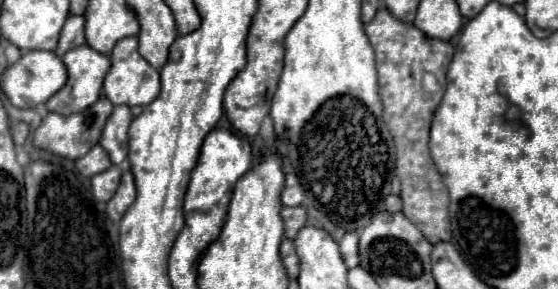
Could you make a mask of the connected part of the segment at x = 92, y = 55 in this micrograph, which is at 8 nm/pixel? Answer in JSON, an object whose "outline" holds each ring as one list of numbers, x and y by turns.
{"outline":[[81,45,81,47,73,47,69,49,65,55,63,55,63,63,67,65,67,71,69,71,69,79,67,79,67,85,57,91,49,101,47,101,47,109,49,111,55,111,55,113,65,113,65,115,71,115,71,113,79,113,81,109,87,109,89,105,93,105,101,91,103,91,103,81,105,81,105,75,107,71,111,69,111,59,95,49,91,49,89,45]]}

